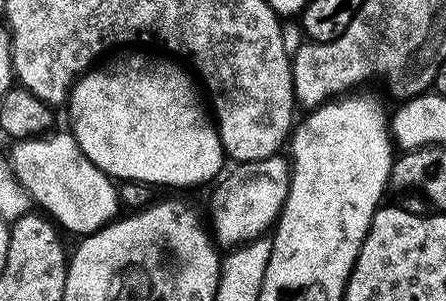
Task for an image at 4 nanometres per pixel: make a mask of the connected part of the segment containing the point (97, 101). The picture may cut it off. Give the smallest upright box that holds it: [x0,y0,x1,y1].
[66,55,226,187]

